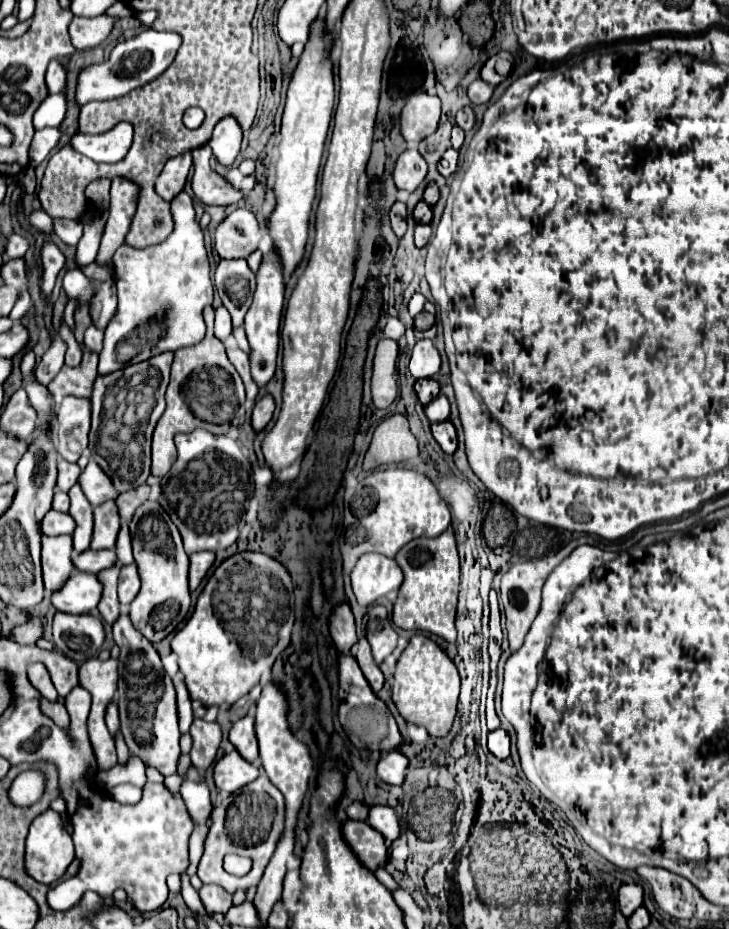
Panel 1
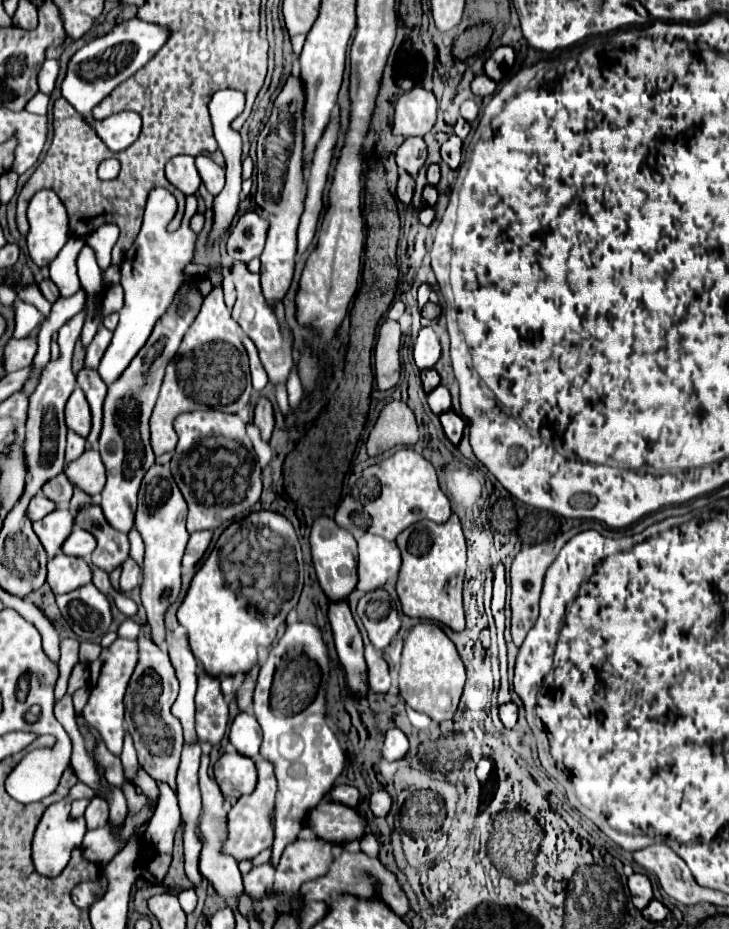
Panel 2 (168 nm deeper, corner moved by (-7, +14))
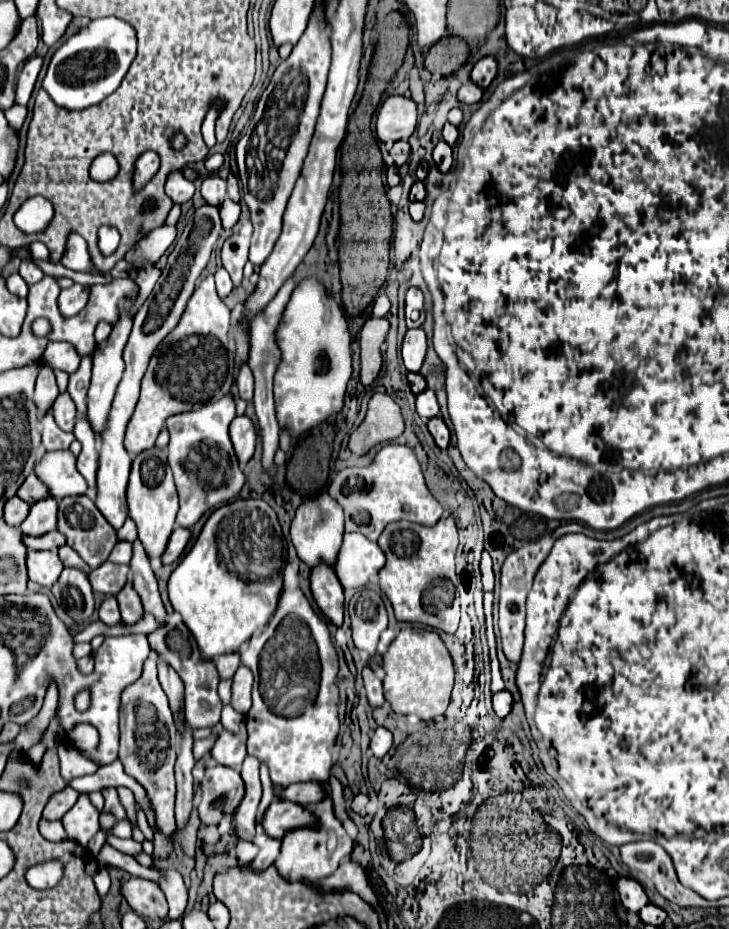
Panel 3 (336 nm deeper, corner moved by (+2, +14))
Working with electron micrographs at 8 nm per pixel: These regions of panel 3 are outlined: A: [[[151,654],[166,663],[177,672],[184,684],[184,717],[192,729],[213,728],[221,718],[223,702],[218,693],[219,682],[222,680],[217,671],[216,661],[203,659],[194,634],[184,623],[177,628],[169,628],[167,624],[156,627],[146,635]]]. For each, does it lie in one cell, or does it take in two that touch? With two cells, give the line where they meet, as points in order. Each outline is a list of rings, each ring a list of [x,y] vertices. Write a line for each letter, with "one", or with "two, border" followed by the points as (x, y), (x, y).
A: one

